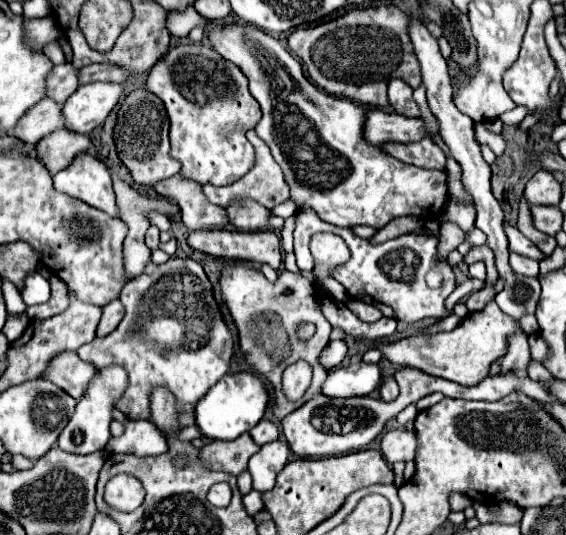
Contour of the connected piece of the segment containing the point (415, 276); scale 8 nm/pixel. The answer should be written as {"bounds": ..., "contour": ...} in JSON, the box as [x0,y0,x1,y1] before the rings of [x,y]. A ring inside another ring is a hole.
{"bounds":[294,208,456,324],"contour":[[[300,208],[298,214],[296,214],[296,230],[294,230],[294,254],[296,254],[296,262],[298,262],[300,270],[314,270],[314,258],[310,254],[308,242],[310,242],[310,236],[316,234],[316,232],[338,234],[348,244],[352,256],[346,264],[334,268],[332,276],[346,288],[346,292],[352,298],[366,298],[366,294],[368,294],[374,302],[382,302],[382,304],[392,308],[388,312],[390,318],[396,318],[396,320],[402,320],[402,322],[408,322],[408,324],[418,322],[418,320],[428,318],[428,316],[442,318],[446,314],[444,300],[454,292],[456,276],[454,276],[452,266],[446,260],[444,260],[444,264],[440,264],[440,260],[438,260],[438,238],[434,234],[430,234],[430,232],[412,232],[412,234],[404,234],[404,236],[398,236],[398,238],[382,242],[382,244],[370,244],[368,240],[356,236],[352,232],[352,228],[332,226],[332,224],[320,220],[320,216],[316,216],[316,212],[312,212],[312,208]]]}

